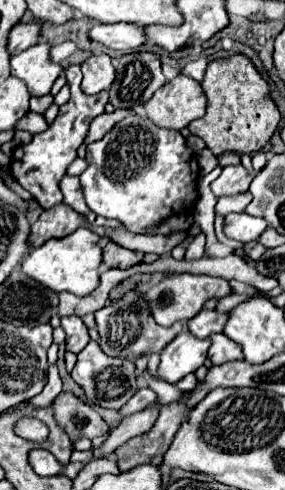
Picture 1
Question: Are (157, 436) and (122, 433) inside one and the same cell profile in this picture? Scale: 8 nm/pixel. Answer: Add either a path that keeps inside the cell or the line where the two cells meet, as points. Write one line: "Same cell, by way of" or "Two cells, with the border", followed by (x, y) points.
Two cells, with the border (113, 456), (117, 448), (120, 448), (127, 440), (148, 432), (154, 426), (155, 420), (157, 420), (159, 415), (160, 403)

